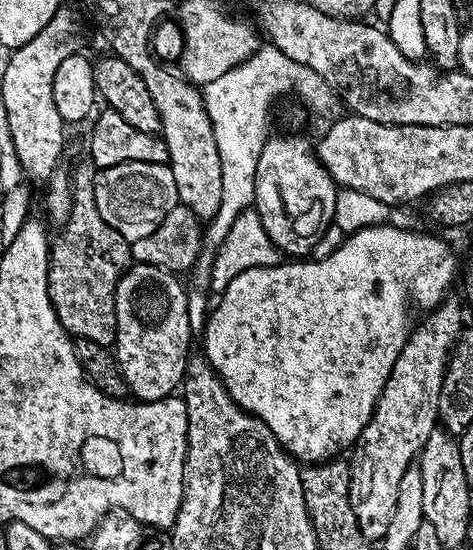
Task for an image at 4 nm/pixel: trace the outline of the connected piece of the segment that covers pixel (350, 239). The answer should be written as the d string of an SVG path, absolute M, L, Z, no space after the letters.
M377 225L364 227L360 231L353 231L345 238L344 243L334 253L325 259L313 258L311 261L281 261L275 267L255 267L246 269L246 273L238 273L226 289L219 292L220 304L211 308L204 324L202 339L204 348L202 354L211 367L220 374L224 387L230 393L230 397L244 411L251 411L268 426L270 433L283 445L285 451L293 459L304 465L315 465L325 461L331 461L341 453L347 452L360 438L362 429L370 421L370 417L376 408L378 397L394 369L394 361L402 353L404 343L410 334L410 322L408 323L408 299L416 307L431 309L437 307L449 294L452 278L457 278L456 255L448 248L444 239L436 235L423 235L420 231L407 231L404 227L388 227L389 225Z

